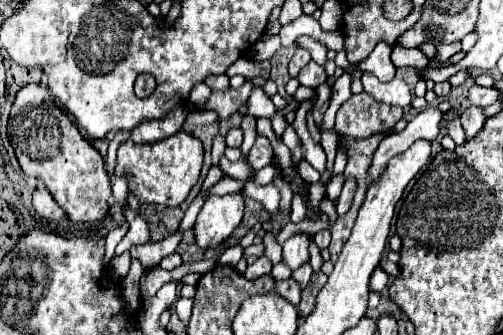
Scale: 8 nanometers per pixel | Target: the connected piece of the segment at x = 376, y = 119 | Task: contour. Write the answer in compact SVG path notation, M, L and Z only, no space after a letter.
M369 93L351 95L337 111L335 129L345 139L365 139L391 129L403 115L401 107L375 101Z

